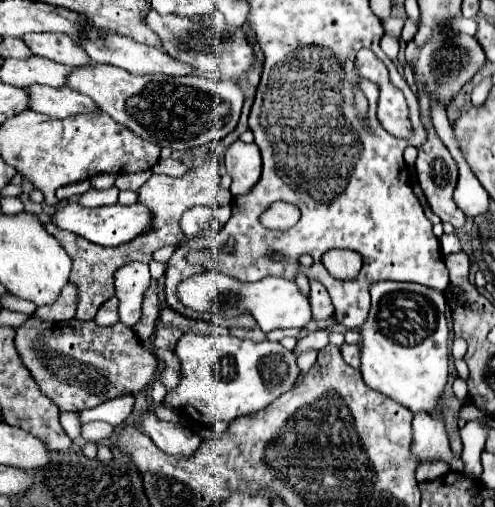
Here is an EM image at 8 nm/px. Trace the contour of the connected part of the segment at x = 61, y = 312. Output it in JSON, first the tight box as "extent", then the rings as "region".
{"extent":[34,283,76,323],"region":[[[72,283],[64,285],[64,289],[60,291],[60,297],[58,301],[54,301],[52,305],[44,305],[44,307],[38,307],[34,311],[34,317],[36,319],[44,319],[44,321],[50,321],[50,323],[58,323],[58,321],[68,321],[74,317],[76,313],[76,287]]]}

